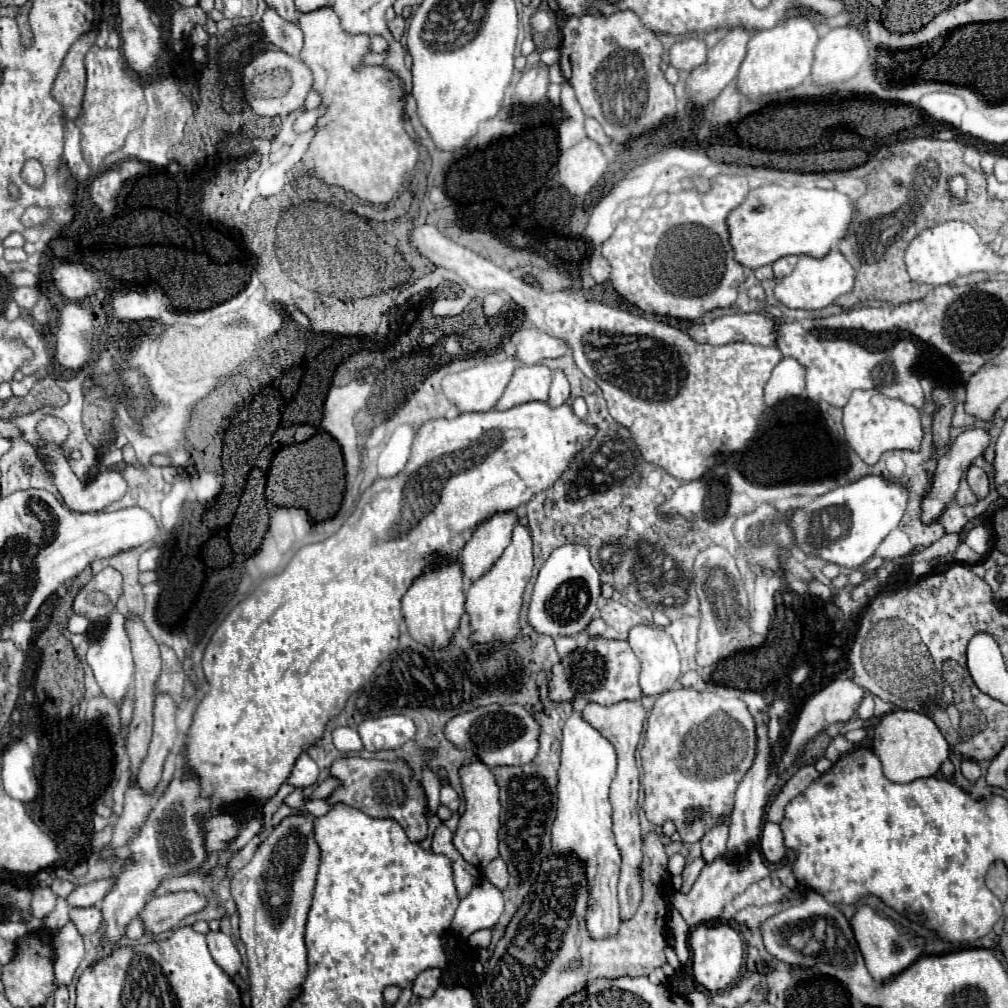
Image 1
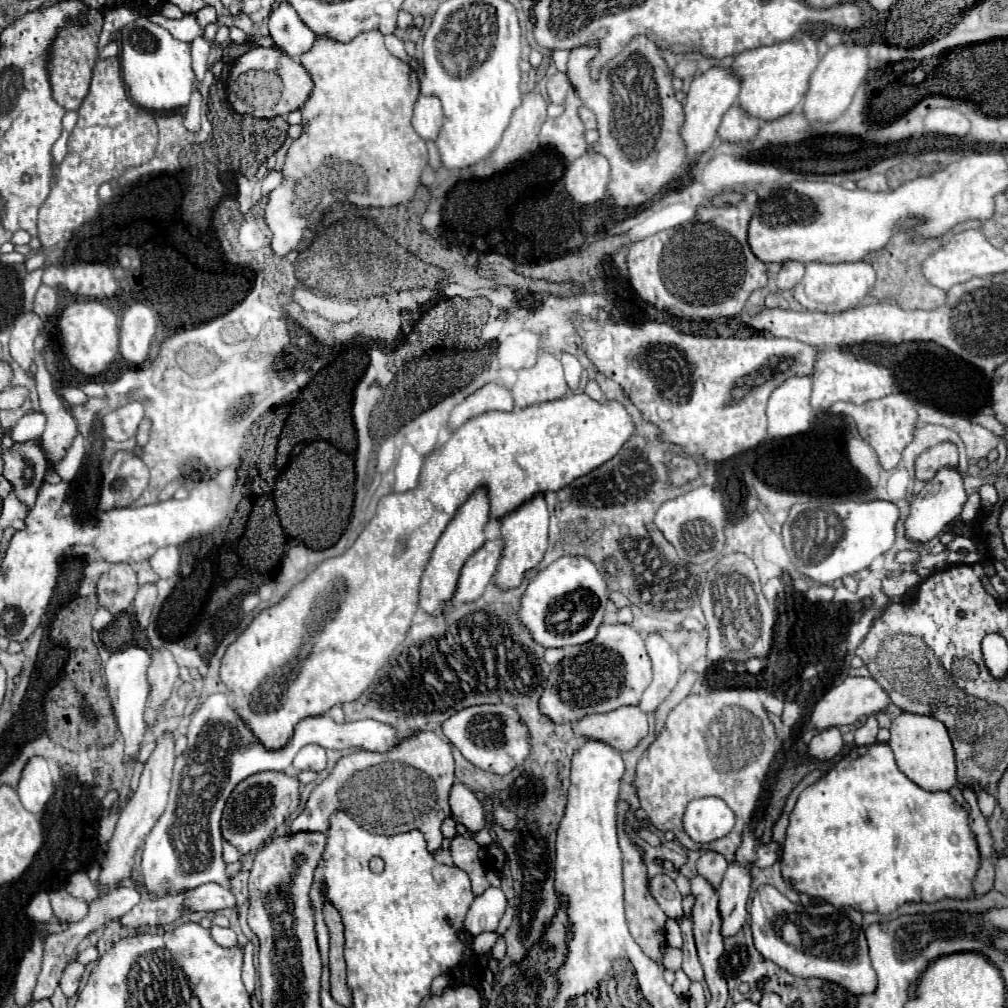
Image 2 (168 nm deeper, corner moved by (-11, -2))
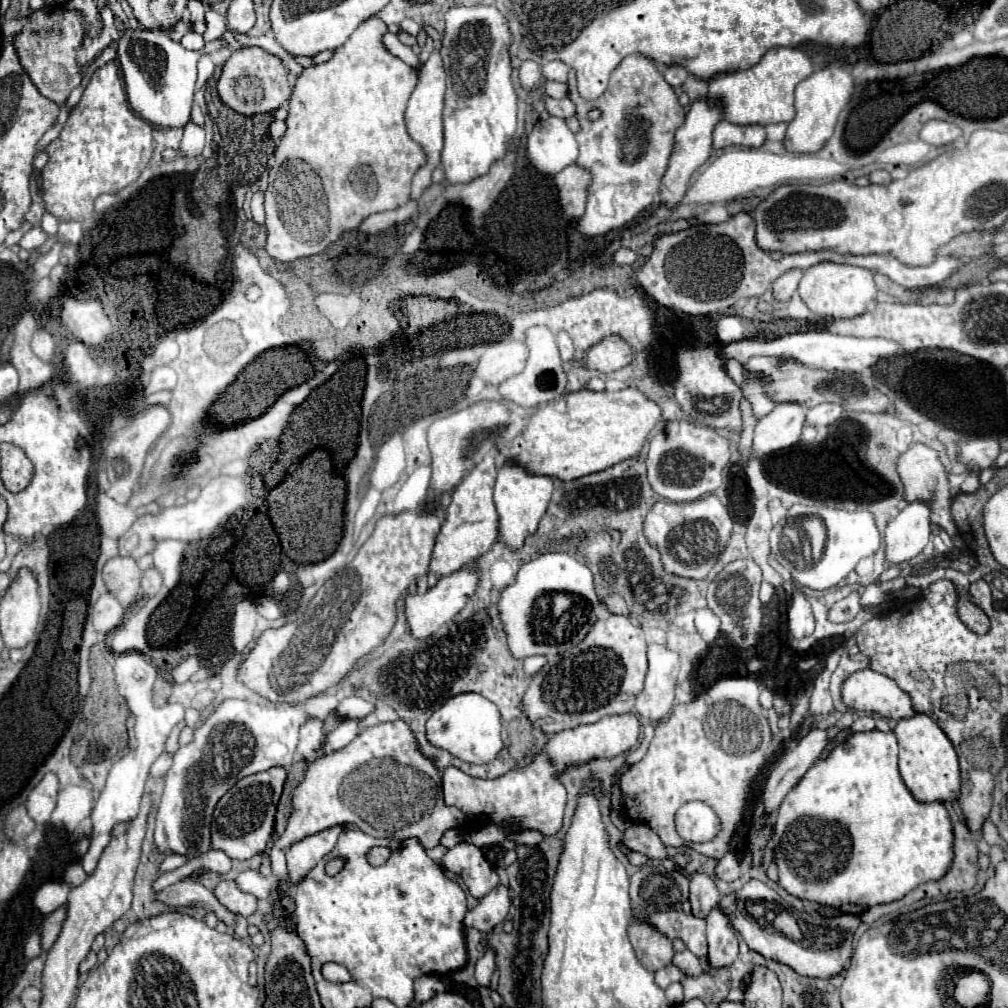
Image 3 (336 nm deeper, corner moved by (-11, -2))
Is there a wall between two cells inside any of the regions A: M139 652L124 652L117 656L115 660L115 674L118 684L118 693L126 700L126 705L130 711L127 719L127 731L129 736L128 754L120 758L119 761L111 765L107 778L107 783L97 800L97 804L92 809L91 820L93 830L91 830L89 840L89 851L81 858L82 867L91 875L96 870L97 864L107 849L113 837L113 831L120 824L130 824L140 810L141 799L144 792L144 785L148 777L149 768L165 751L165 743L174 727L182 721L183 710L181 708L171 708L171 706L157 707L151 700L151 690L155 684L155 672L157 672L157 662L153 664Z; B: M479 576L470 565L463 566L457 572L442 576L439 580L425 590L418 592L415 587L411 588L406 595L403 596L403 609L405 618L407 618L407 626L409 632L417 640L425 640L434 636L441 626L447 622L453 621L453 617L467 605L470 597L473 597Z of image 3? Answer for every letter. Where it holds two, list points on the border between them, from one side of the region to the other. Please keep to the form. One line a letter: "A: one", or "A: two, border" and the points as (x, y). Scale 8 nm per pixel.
A: one
B: one

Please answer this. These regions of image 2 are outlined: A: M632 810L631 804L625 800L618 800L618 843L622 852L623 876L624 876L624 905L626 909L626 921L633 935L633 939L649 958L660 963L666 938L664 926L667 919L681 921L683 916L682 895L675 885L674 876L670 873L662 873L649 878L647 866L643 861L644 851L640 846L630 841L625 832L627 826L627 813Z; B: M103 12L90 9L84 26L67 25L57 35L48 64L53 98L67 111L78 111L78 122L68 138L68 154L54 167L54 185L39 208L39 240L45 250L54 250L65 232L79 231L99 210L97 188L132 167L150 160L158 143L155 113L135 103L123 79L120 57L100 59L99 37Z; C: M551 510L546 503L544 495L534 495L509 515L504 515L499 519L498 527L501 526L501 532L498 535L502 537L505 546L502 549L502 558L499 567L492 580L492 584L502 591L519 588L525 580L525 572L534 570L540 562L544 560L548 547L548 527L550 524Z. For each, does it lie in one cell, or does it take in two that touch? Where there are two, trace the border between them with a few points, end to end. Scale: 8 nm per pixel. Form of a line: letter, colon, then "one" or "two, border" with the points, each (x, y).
A: two, border (650, 878), (648, 880), (649, 893), (668, 918)
B: two, border (99, 59), (94, 63), (88, 92), (78, 110)
C: one

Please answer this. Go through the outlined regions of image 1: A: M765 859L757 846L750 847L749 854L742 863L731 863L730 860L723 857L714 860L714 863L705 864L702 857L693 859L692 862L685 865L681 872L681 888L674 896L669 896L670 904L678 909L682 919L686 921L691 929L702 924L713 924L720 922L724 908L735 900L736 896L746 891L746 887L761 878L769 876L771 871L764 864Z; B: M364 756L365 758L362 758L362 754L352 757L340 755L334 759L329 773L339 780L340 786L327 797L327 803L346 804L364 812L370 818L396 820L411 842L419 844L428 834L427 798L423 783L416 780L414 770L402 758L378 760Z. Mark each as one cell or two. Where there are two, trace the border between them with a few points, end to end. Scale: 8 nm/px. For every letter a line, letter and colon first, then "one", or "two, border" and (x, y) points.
A: two, border (705, 864), (699, 871), (690, 889), (684, 894), (675, 893)
B: one

